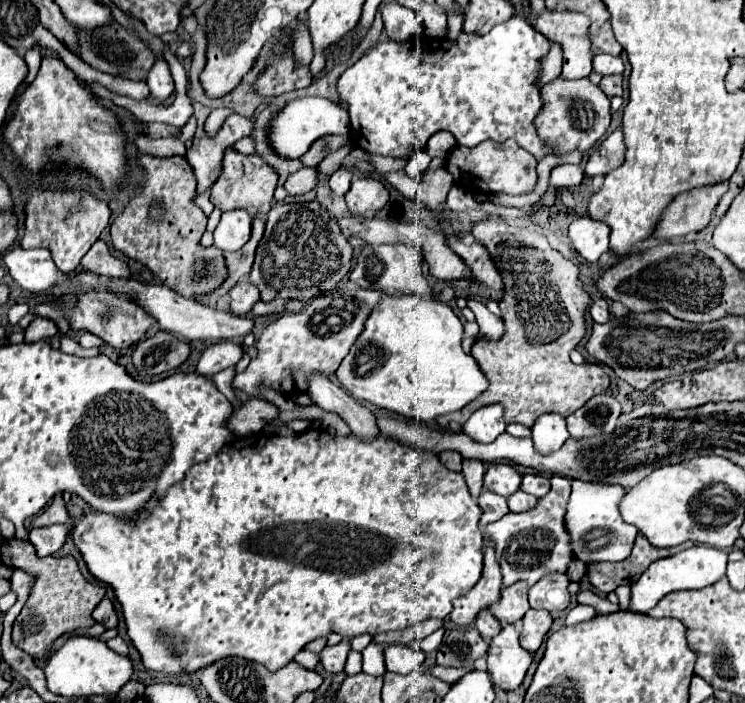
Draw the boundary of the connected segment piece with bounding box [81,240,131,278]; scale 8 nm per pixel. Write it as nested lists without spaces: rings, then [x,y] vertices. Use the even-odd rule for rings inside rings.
[[[97,240],[91,246],[91,250],[83,256],[81,266],[91,270],[93,274],[105,276],[105,278],[131,278],[129,266],[123,260],[115,258],[103,240]]]

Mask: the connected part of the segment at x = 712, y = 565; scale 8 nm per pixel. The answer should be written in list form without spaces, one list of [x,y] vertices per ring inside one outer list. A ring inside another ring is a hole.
[[[693,546],[685,552],[661,558],[653,562],[641,578],[631,586],[631,610],[633,612],[649,612],[665,594],[677,590],[701,590],[705,586],[715,584],[727,566],[727,552],[711,548],[711,546]]]

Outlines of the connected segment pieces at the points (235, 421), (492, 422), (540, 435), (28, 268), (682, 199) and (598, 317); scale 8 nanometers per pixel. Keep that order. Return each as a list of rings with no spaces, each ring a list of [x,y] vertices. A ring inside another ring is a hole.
[[[251,398],[233,410],[231,418],[227,420],[227,428],[235,436],[253,436],[263,430],[267,420],[277,420],[277,418],[279,418],[277,406]]]
[[[491,404],[483,406],[477,412],[471,414],[471,418],[463,424],[463,432],[469,434],[473,440],[489,444],[493,442],[501,432],[505,432],[505,420],[503,420],[503,406]]]
[[[559,414],[539,416],[537,422],[533,424],[531,432],[533,432],[535,448],[539,448],[539,452],[551,452],[551,450],[559,448],[569,438],[565,418]]]
[[[9,248],[3,254],[3,264],[11,278],[29,292],[41,292],[59,282],[65,282],[65,274],[55,268],[51,254],[43,248]]]
[[[729,182],[717,184],[717,186],[705,186],[695,188],[687,194],[679,194],[661,214],[659,226],[653,230],[653,238],[671,240],[671,238],[683,238],[689,232],[701,232],[709,226],[711,214],[715,206],[719,204],[721,196],[727,192]]]
[[[605,298],[593,300],[593,304],[591,304],[591,308],[589,308],[589,314],[591,314],[593,322],[599,322],[599,324],[607,322],[607,320],[609,320],[609,308],[607,308]]]

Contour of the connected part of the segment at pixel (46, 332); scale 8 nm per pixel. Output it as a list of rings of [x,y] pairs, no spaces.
[[[37,318],[27,330],[25,330],[25,342],[39,342],[45,338],[51,338],[57,334],[57,326],[47,318]]]

